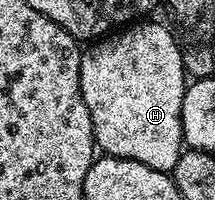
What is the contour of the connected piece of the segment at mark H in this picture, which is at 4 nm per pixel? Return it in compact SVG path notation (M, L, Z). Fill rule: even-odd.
M152 19L133 22L83 49L80 57L80 93L86 102L86 110L90 110L97 149L103 155L142 162L159 172L171 173L185 147L182 130L185 53L180 52L175 34L166 25Z

